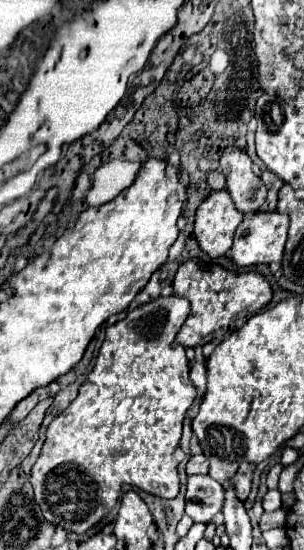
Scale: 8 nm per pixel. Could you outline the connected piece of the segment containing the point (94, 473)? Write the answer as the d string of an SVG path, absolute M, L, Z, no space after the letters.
M160 296L106 328L94 370L80 386L78 398L50 422L42 454L32 468L30 482L34 486L34 500L50 524L66 532L84 534L116 506L124 486L140 488L160 498L174 498L178 494L178 462L172 454L178 448L182 422L196 398L196 388L188 376L190 362L186 350L180 346L172 348L172 342L188 314L190 304L180 296Z

